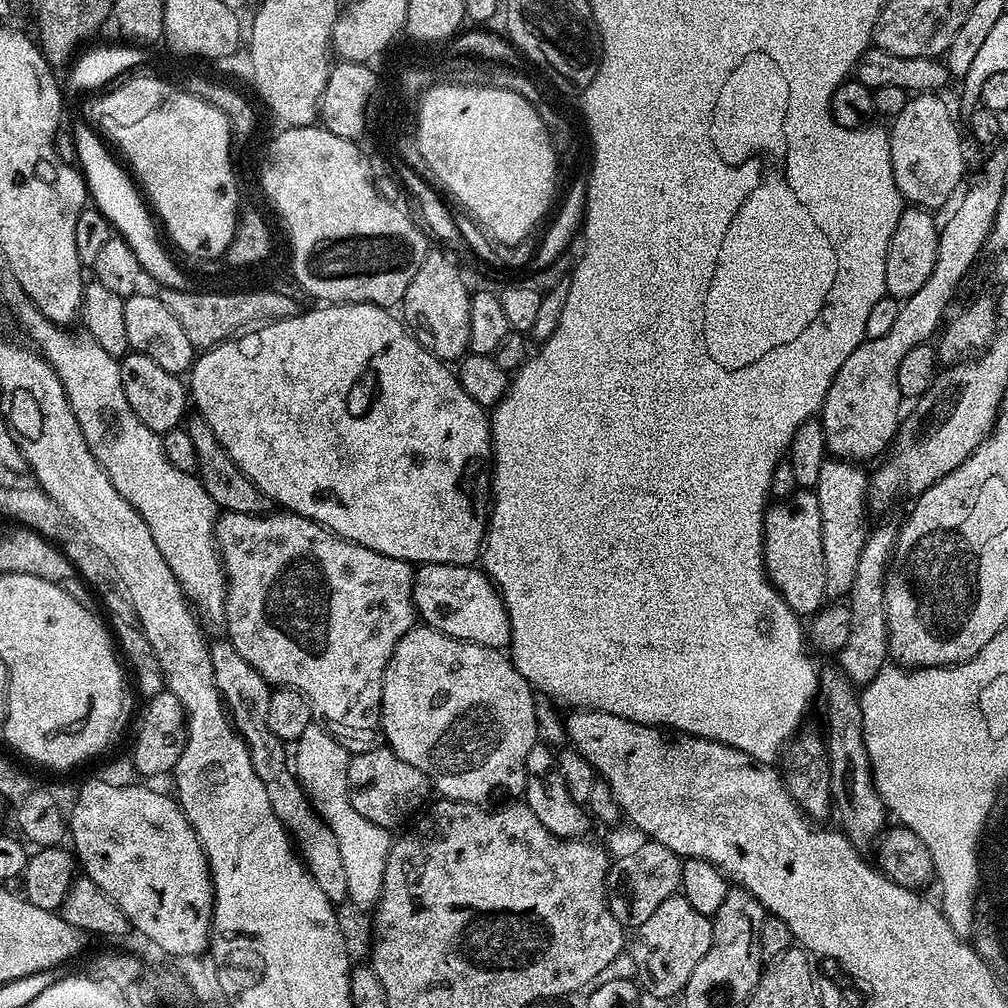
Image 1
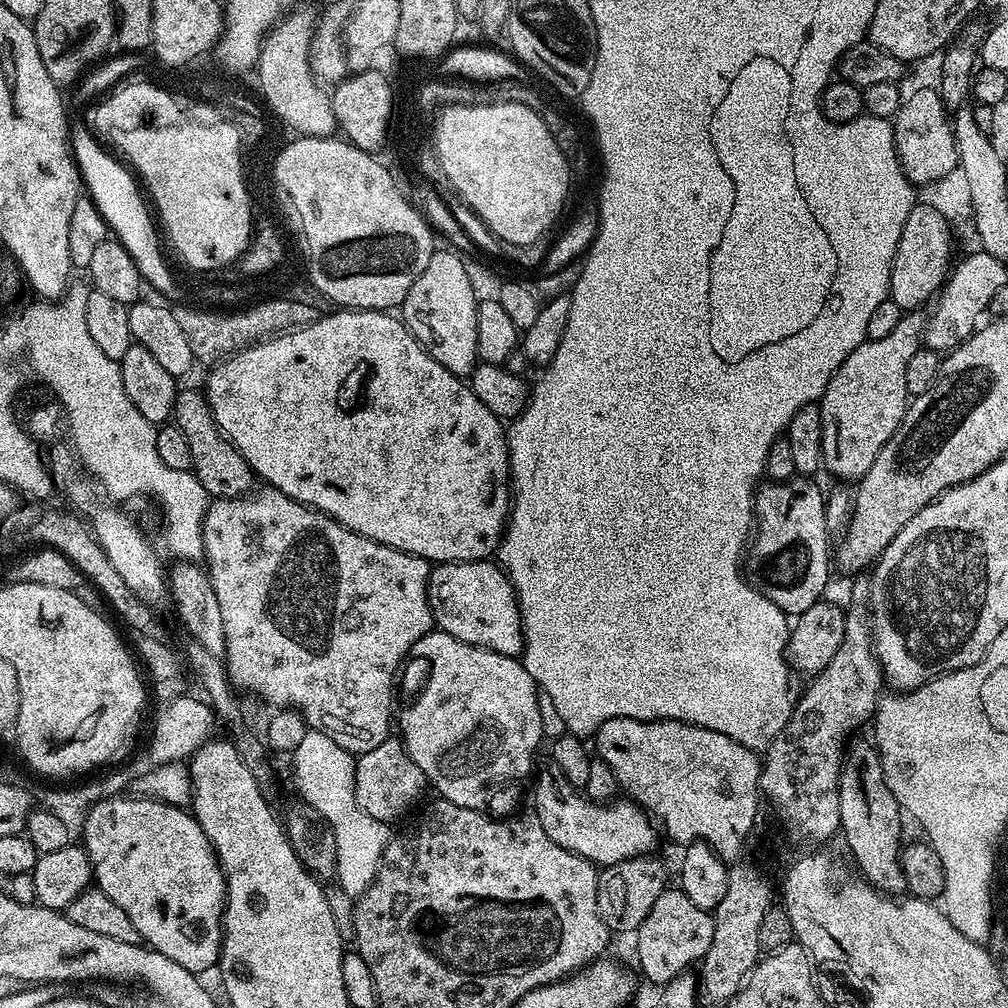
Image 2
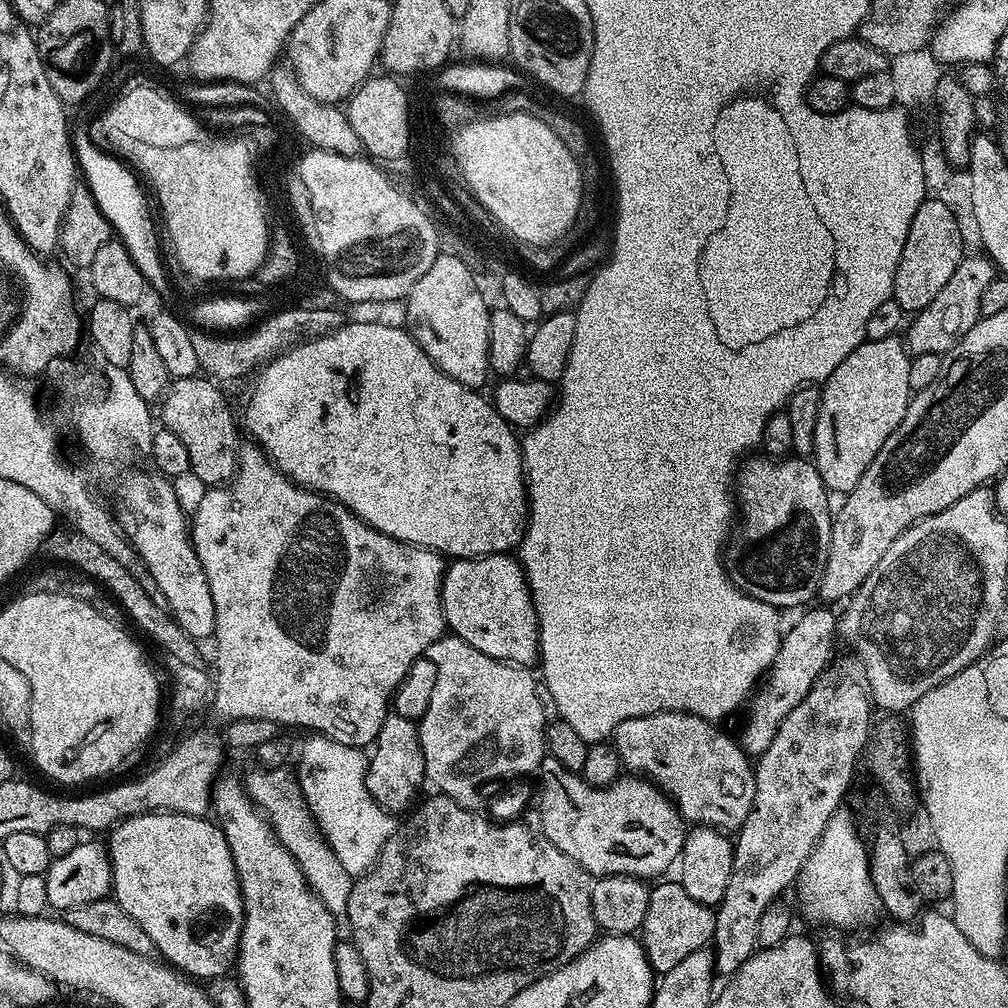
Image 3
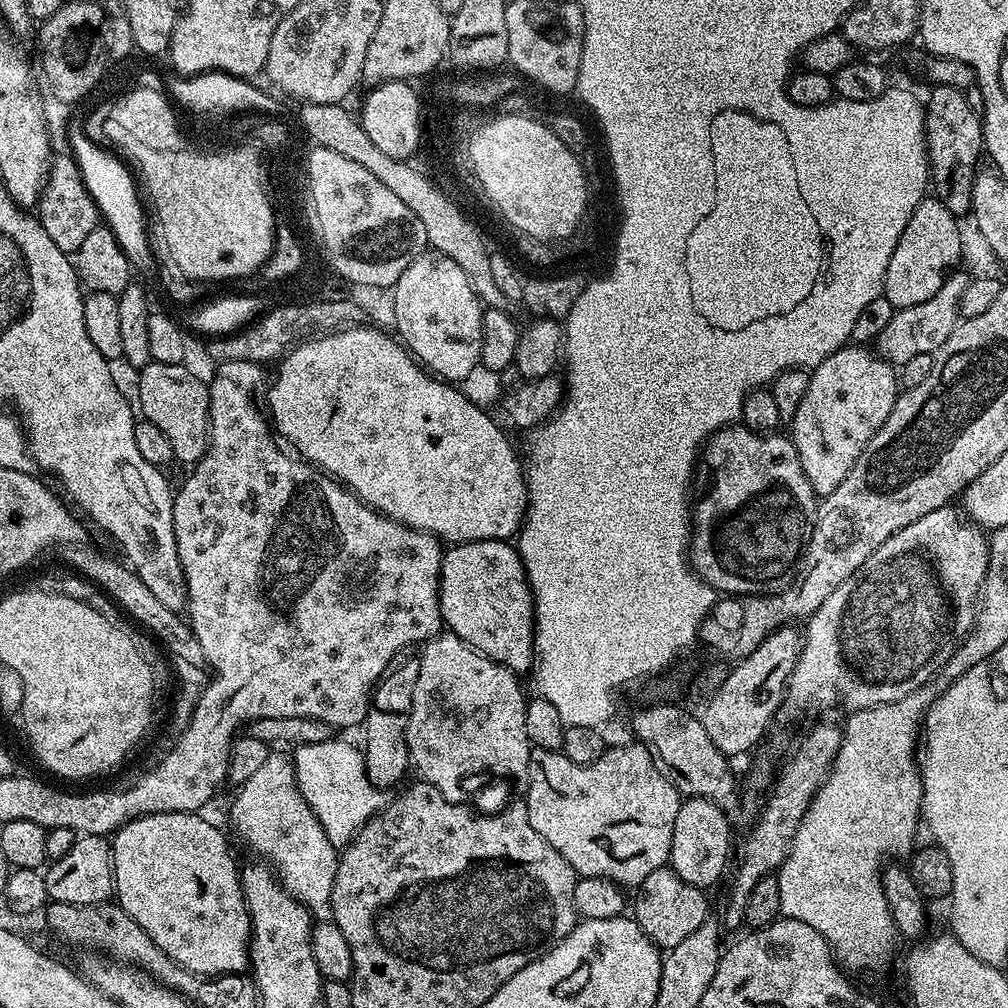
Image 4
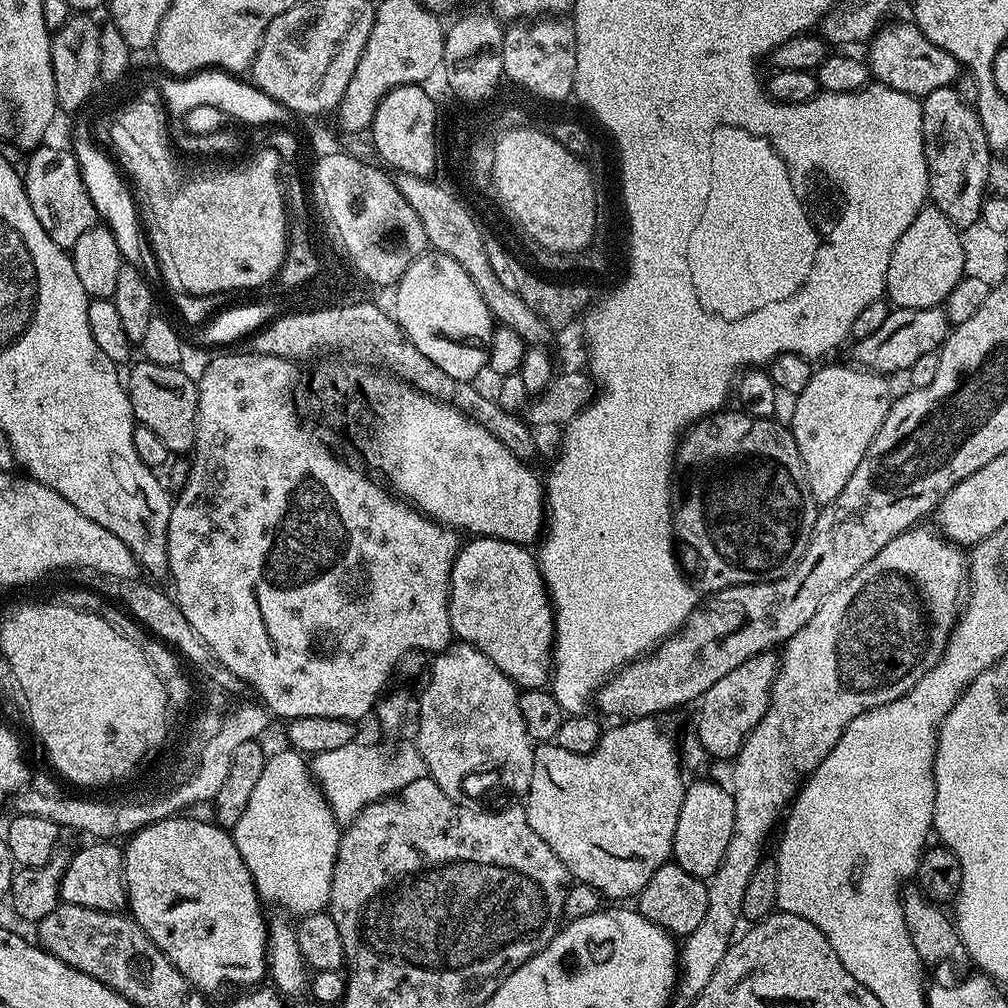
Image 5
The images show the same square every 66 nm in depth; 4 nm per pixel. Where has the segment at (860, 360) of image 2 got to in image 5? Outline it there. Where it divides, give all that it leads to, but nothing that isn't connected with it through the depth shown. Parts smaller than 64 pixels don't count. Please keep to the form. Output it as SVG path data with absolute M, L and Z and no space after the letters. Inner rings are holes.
M828 364L825 368L817 367L813 371L810 382L806 382L806 390L802 390L795 397L796 405L792 408L790 427L794 434L794 442L804 463L810 494L820 506L829 504L834 498L838 498L838 494L842 494L846 482L850 482L850 474L858 470L858 462L862 462L870 442L874 442L882 422L886 422L886 414L892 409L894 399L894 391L892 392L891 386L884 381L887 379L881 373L870 372L867 368L848 364Z

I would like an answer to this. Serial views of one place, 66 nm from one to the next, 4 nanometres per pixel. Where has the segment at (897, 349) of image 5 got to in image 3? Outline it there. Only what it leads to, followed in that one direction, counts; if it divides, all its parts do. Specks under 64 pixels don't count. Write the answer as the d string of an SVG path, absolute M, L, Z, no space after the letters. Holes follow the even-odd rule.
M967 255L960 260L946 285L938 292L933 302L913 315L907 323L904 341L911 355L934 353L943 355L953 347L961 333L979 320L980 298L986 286L996 278L994 264L983 255Z

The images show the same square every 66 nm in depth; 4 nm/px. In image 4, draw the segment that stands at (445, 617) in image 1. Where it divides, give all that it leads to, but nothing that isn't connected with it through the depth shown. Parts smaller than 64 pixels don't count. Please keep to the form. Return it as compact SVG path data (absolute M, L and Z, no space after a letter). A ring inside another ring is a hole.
M475 540L469 544L454 544L444 552L444 561L440 564L440 614L447 631L459 640L465 640L471 648L497 660L511 672L523 674L531 673L534 668L534 605L532 603L532 587L528 585L528 575L524 572L524 564L520 560L520 553L506 540Z

